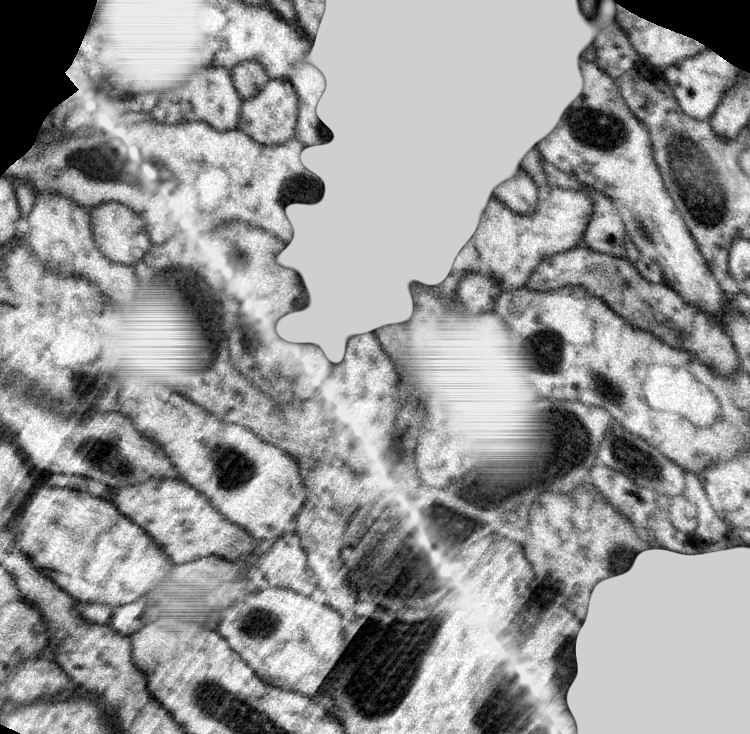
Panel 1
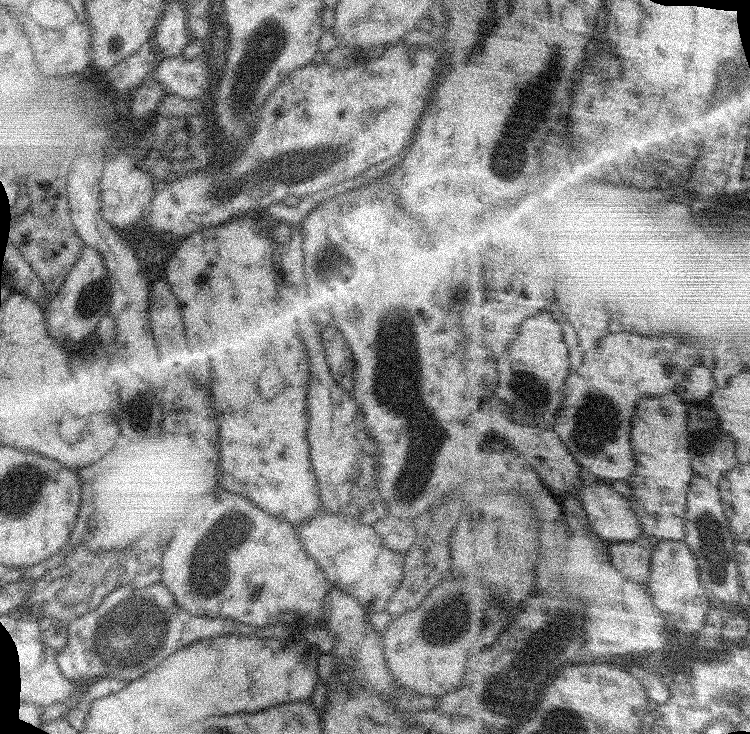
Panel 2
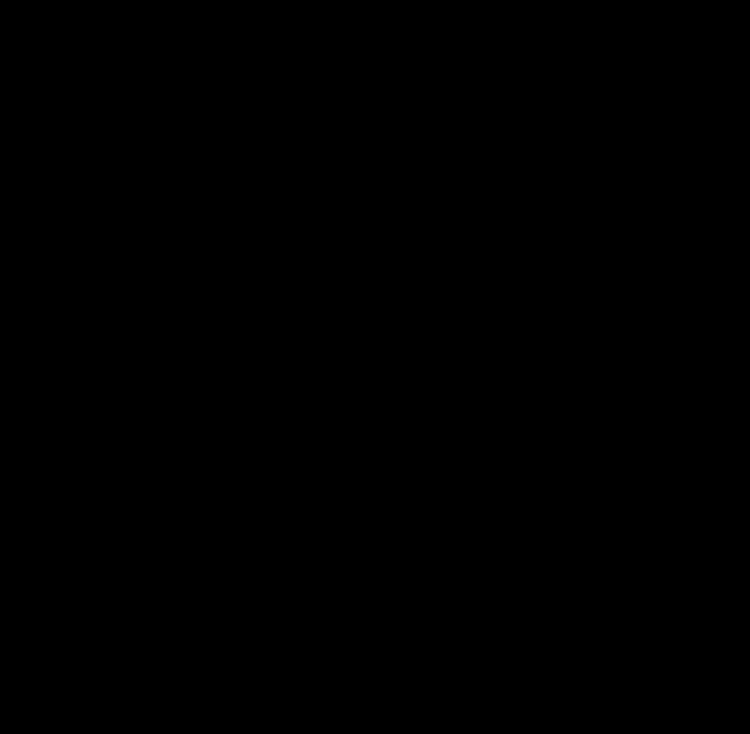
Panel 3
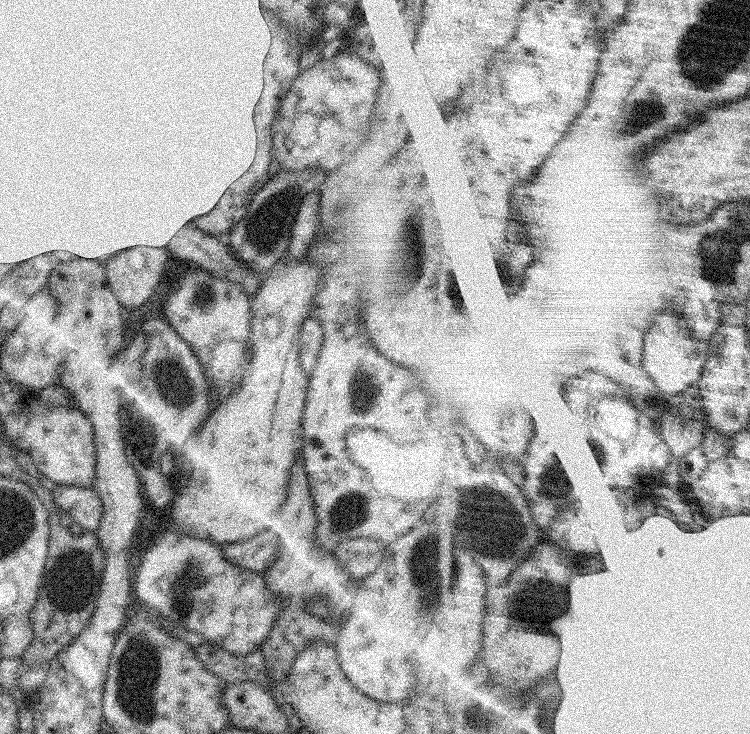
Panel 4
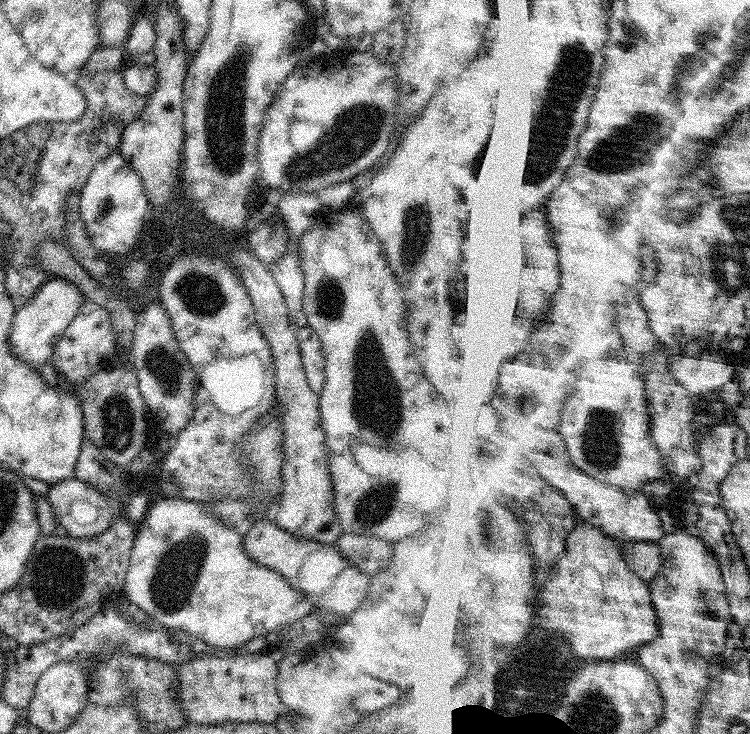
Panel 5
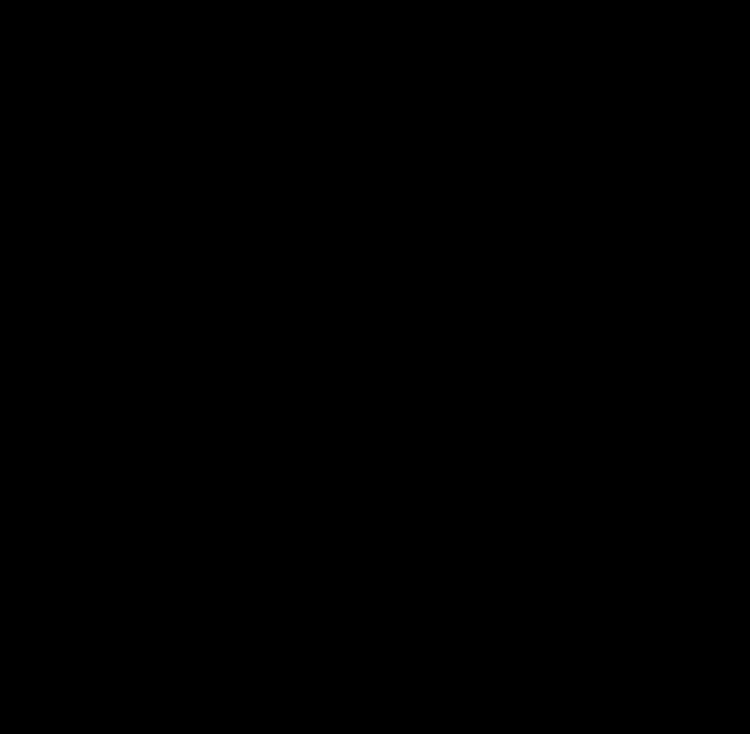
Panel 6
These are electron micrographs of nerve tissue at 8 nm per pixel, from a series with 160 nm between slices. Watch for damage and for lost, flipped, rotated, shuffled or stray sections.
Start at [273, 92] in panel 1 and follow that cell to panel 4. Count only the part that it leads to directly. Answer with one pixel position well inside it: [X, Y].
[259, 553]

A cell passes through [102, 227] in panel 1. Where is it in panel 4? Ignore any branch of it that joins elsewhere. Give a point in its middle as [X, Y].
[368, 656]

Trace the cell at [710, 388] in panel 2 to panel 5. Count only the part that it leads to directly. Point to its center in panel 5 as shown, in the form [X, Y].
[703, 376]

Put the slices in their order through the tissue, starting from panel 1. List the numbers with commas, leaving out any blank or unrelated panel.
1, 4, 5, 2

